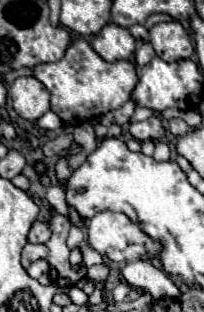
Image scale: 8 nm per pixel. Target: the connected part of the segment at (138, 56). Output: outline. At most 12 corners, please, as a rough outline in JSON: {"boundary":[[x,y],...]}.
{"boundary":[[149,43],[139,45],[135,61],[139,67],[147,65],[155,51]]}

